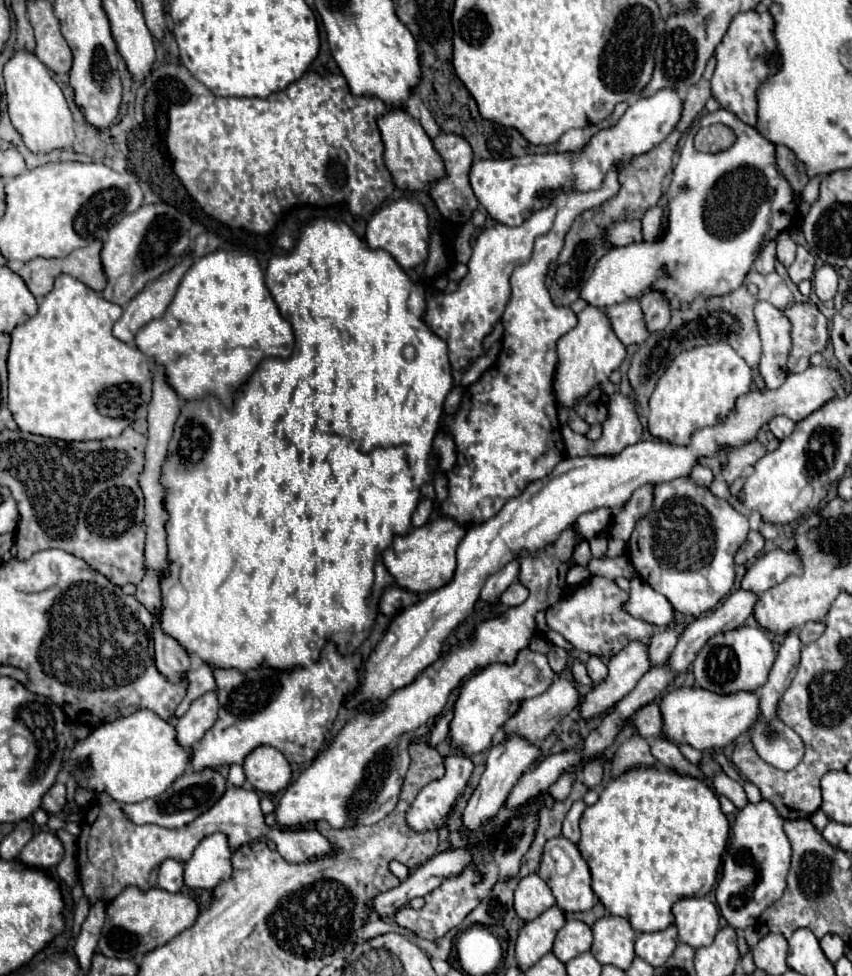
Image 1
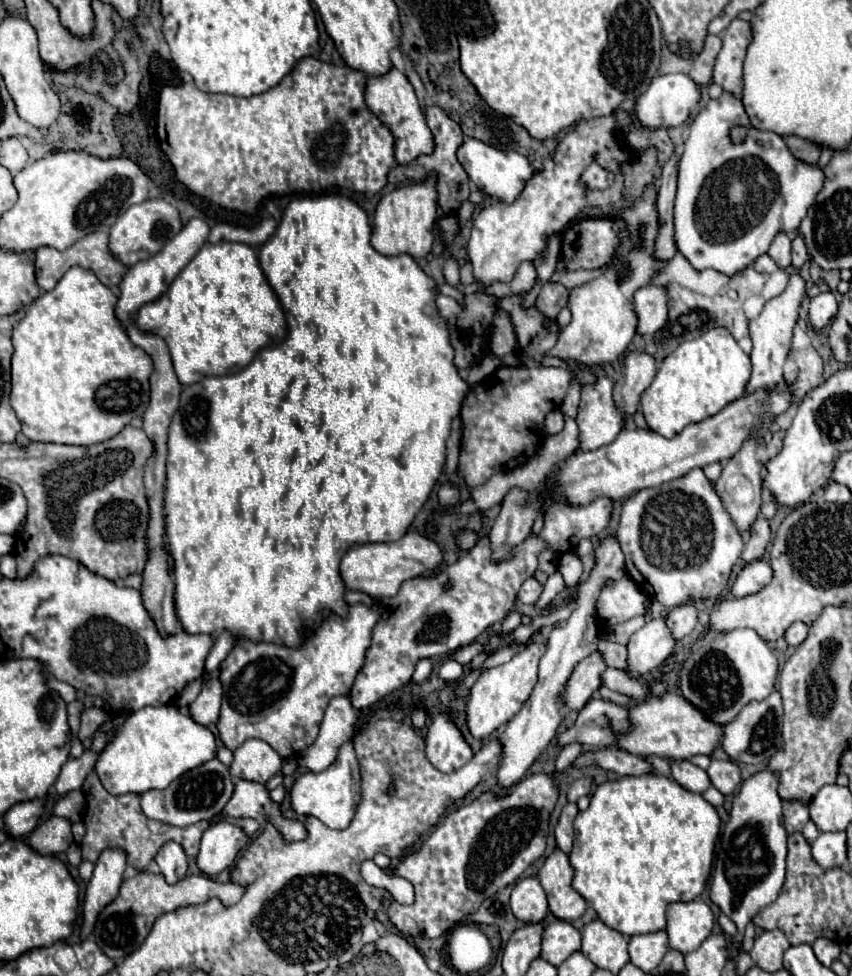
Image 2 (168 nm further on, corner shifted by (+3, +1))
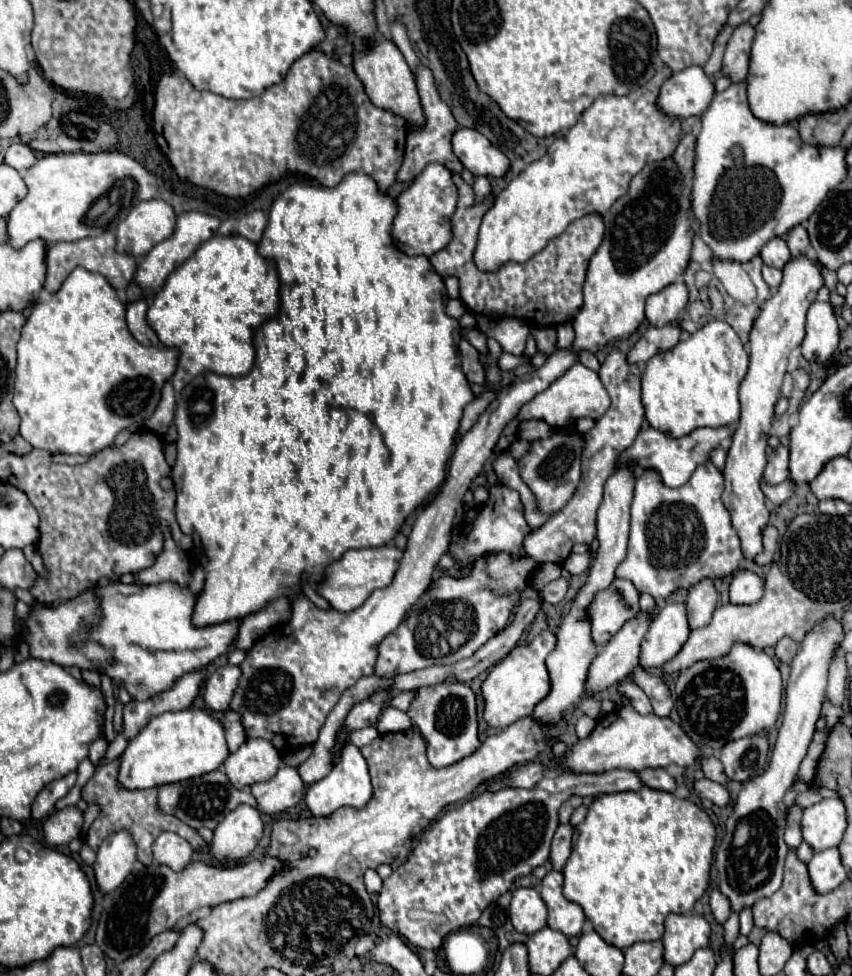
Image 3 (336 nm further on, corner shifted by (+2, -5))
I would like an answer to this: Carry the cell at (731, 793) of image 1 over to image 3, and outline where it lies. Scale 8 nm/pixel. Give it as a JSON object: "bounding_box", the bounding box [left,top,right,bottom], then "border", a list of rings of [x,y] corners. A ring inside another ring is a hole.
{"bounding_box":[700,756,728,784],"border":[[[708,756],[708,758],[702,758],[700,760],[700,766],[702,766],[702,772],[706,778],[718,782],[718,784],[726,784],[728,778],[724,778],[724,768],[720,766],[720,760],[716,756]]]}

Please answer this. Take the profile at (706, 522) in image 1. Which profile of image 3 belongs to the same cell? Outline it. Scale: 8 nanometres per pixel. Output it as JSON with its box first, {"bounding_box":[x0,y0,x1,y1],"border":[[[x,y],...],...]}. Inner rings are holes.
{"bounding_box":[616,460,740,602],"border":[[[710,460],[696,466],[690,480],[680,488],[668,488],[656,470],[644,470],[636,480],[632,500],[628,554],[618,564],[616,578],[632,580],[640,592],[648,592],[660,602],[676,590],[688,590],[704,574],[724,578],[738,570],[740,538],[722,504],[722,490],[724,476]]]}

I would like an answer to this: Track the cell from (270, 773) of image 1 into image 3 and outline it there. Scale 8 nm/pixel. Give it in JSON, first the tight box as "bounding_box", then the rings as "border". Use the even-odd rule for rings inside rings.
{"bounding_box":[224,738,278,788],"border":[[[248,738],[236,752],[228,754],[228,758],[224,760],[224,772],[236,788],[272,778],[278,766],[278,750],[264,738]]]}

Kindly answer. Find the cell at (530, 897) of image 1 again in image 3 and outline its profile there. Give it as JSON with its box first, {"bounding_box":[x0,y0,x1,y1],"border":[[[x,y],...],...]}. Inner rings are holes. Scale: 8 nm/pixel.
{"bounding_box":[510,888,546,934],"border":[[[534,888],[514,890],[510,902],[510,920],[516,932],[534,934],[546,926],[546,906]]]}

